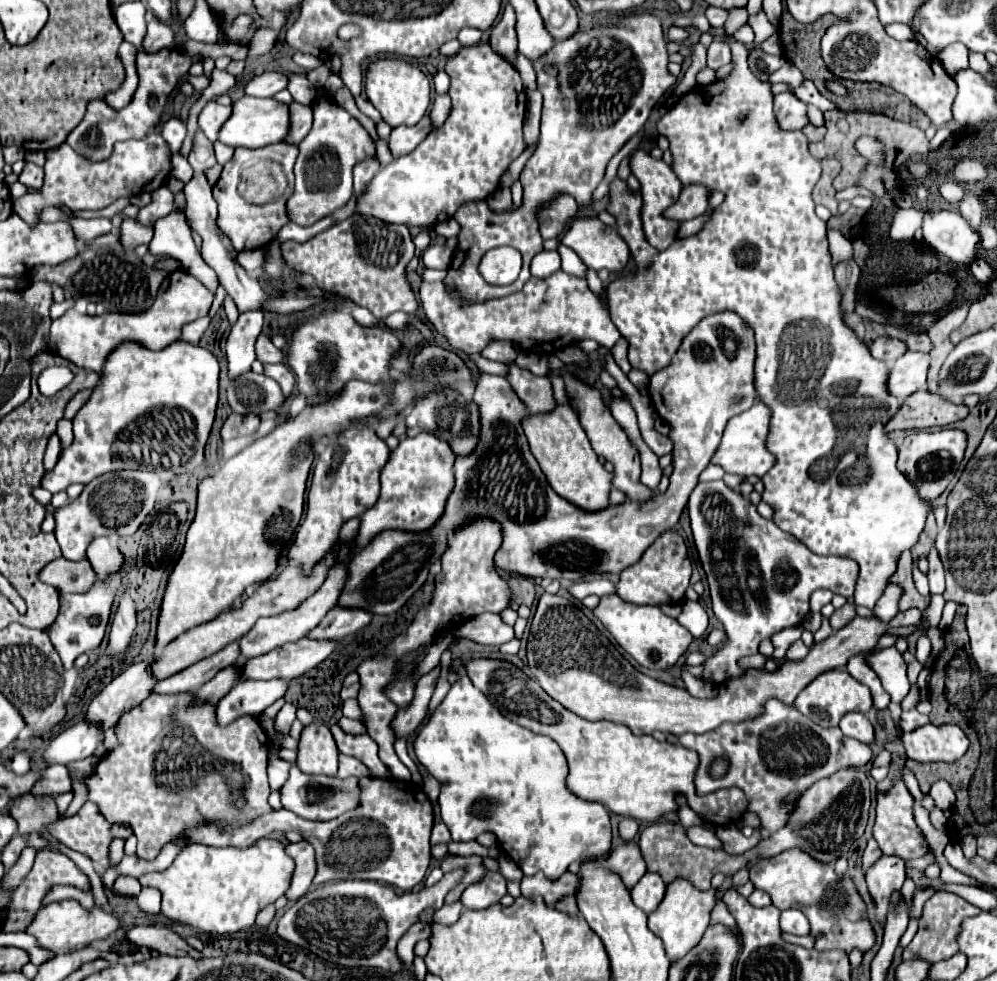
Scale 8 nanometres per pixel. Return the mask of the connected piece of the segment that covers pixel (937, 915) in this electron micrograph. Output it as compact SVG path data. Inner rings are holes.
M936 892L924 904L924 912L922 912L922 918L920 918L920 928L918 928L914 940L904 950L904 958L922 958L922 960L928 960L928 962L948 960L950 956L954 956L958 952L956 934L960 930L960 924L964 922L964 918L970 918L970 916L974 916L978 912L980 912L978 906L972 906L964 898L960 898L958 894Z

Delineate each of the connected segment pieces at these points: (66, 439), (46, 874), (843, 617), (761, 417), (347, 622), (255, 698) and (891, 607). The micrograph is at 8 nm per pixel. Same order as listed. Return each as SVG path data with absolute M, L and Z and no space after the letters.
M62 420L62 422L58 422L58 430L56 430L56 434L62 438L62 448L66 448L66 446L70 446L70 442L72 442L72 430L70 430L70 420Z
M44 848L38 852L36 862L30 874L24 878L22 886L12 894L10 908L14 906L22 906L26 910L38 908L40 898L44 898L48 886L52 884L72 884L82 890L90 888L88 876L82 874L68 856Z
M848 602L846 606L834 610L834 614L832 614L828 620L830 620L830 626L832 626L834 630L840 630L840 628L846 626L854 616L856 616L856 612L854 612L854 604Z
M758 400L750 410L746 410L746 414L740 414L738 418L732 418L728 422L726 432L722 436L722 444L716 450L712 464L722 466L730 474L762 478L776 464L774 454L766 448L768 432L770 432L770 408Z
M336 606L326 614L326 618L308 634L310 638L326 638L326 640L342 640L364 626L368 626L372 620L372 614L362 608L344 608Z
M284 678L242 680L226 694L226 698L218 702L218 724L230 724L242 714L258 716L278 698L282 698L286 690L288 682Z
M890 584L890 586L884 590L882 598L876 602L874 614L876 614L878 618L882 618L884 622L886 622L886 620L892 620L892 618L898 614L898 600L900 600L902 592L904 592L904 590L902 590L898 584Z

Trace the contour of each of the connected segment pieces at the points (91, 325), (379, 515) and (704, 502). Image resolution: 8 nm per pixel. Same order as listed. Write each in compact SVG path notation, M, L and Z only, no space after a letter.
M176 270L166 278L162 290L158 290L158 298L150 310L136 312L136 314L107 311L98 314L96 311L95 314L90 315L87 311L86 314L80 314L72 308L62 318L52 322L50 340L58 356L70 360L80 368L94 370L100 376L108 354L116 350L120 344L138 342L148 350L162 350L170 342L180 340L184 324L190 324L206 316L210 304L212 304L212 292L186 270Z
M418 434L414 438L404 438L398 448L390 454L382 474L380 474L380 498L378 502L362 514L358 550L364 548L376 534L388 528L396 530L428 530L442 514L446 498L454 488L454 452L448 442L442 442L434 434Z
M724 480L700 482L690 494L688 512L692 520L692 534L694 534L698 558L708 576L714 614L722 622L724 630L728 628L726 646L720 652L716 652L705 664L702 677L704 682L721 684L724 681L722 672L726 672L726 680L736 678L742 672L736 664L738 658L746 654L756 654L758 644L764 638L776 634L778 630L784 630L788 626L798 626L810 612L808 600L816 588L830 588L834 592L840 592L846 598L854 594L854 580L858 578L858 564L854 560L840 558L840 556L818 556L810 552L792 534L786 534L784 530L780 530L772 520L762 518L756 506L748 498L744 498L740 492L734 492L732 488L728 488Z

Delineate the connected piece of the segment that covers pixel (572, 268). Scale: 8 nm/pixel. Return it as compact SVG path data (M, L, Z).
M560 244L557 249L561 257L561 269L568 274L576 274L576 276L582 276L584 274L584 264L580 262L580 258L576 256L576 253L567 246Z

